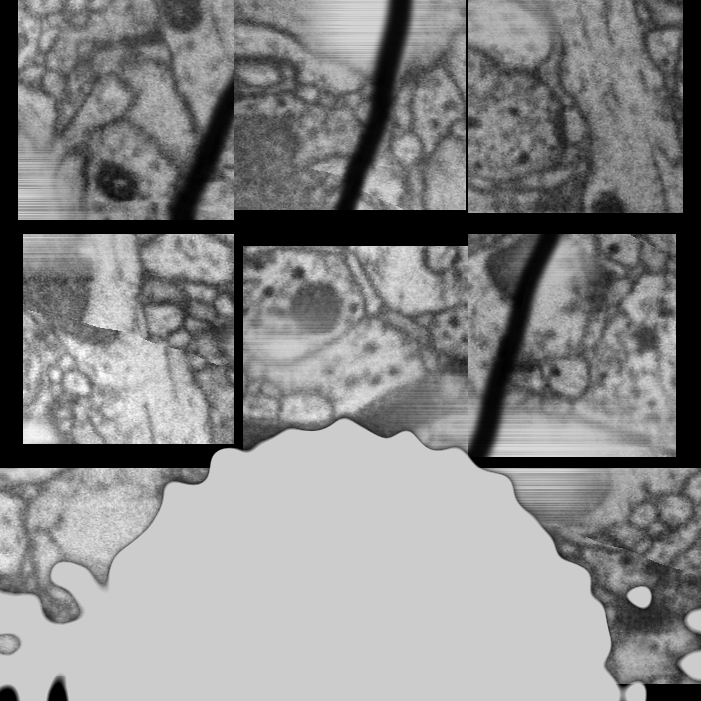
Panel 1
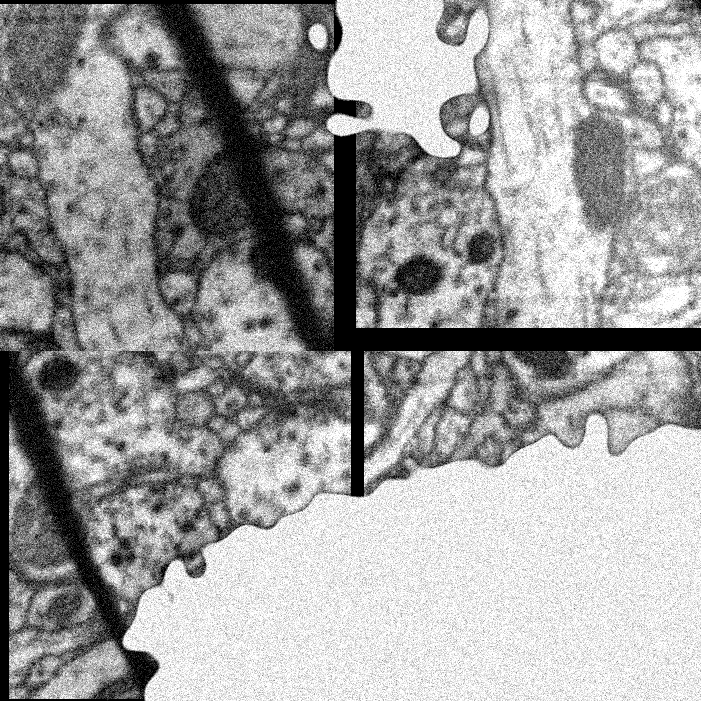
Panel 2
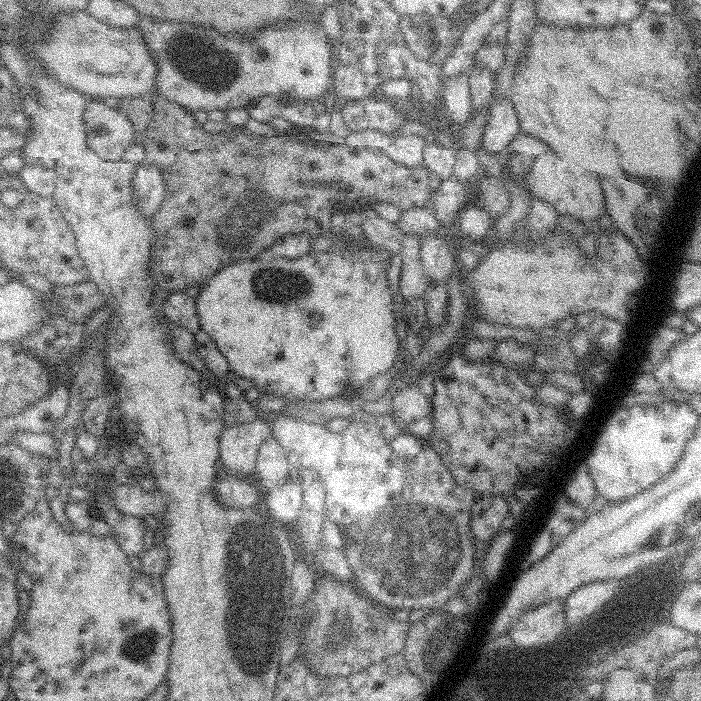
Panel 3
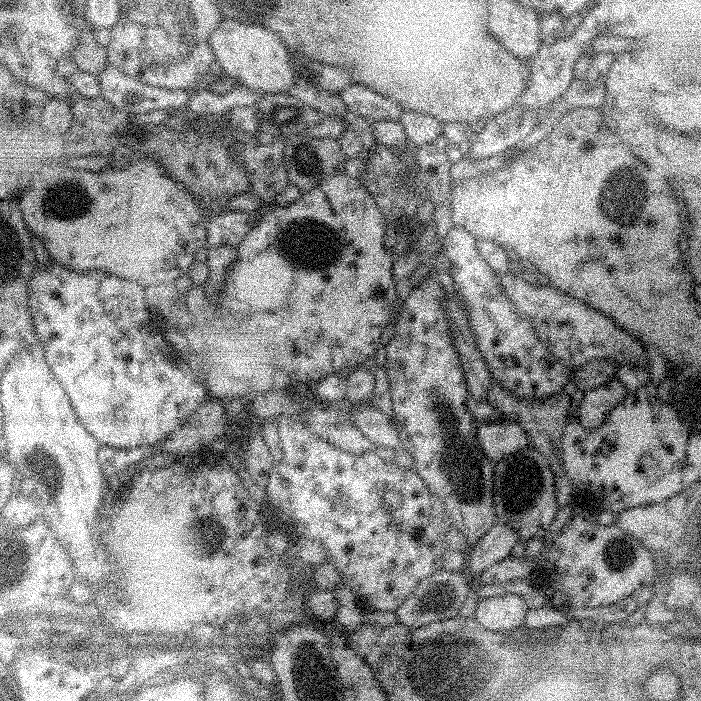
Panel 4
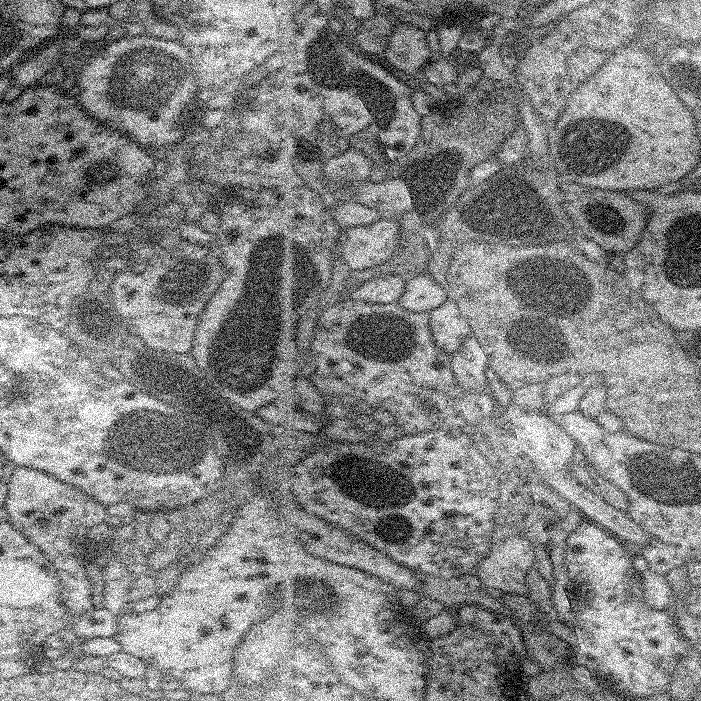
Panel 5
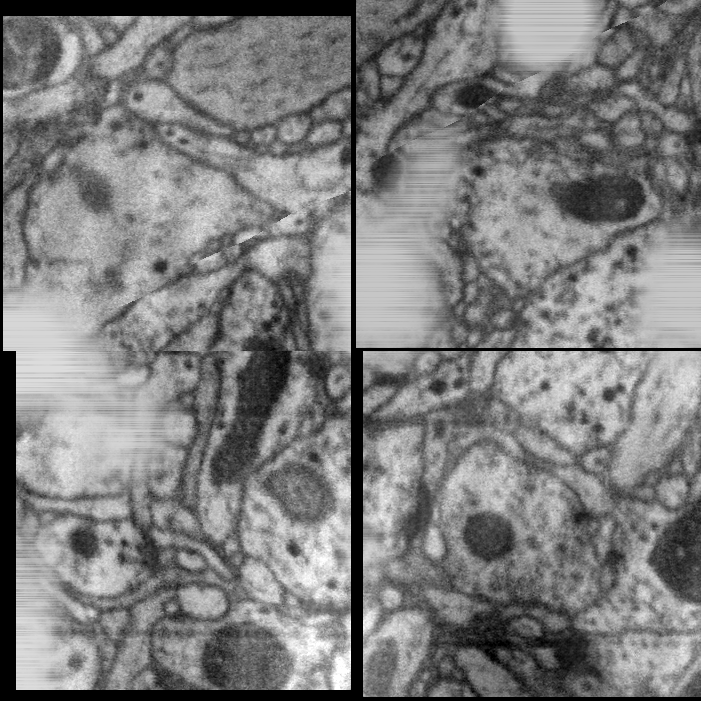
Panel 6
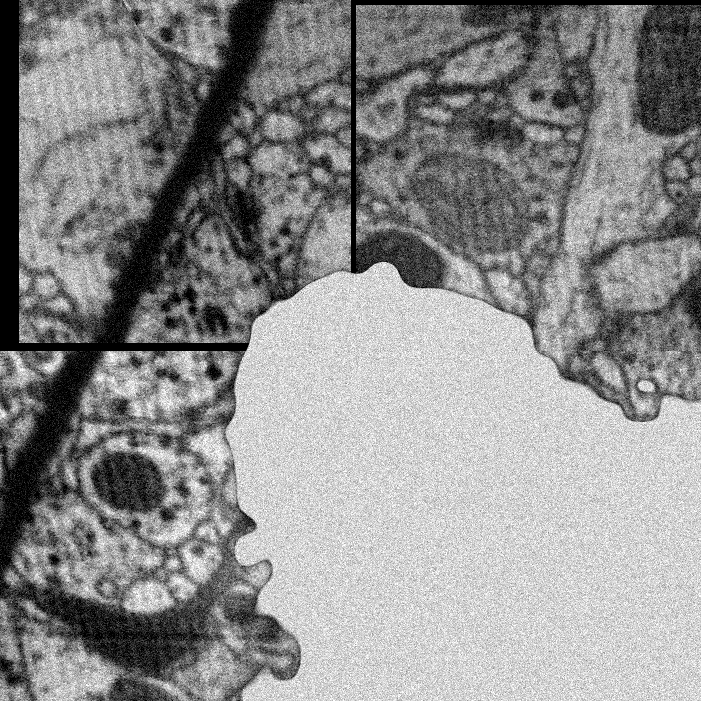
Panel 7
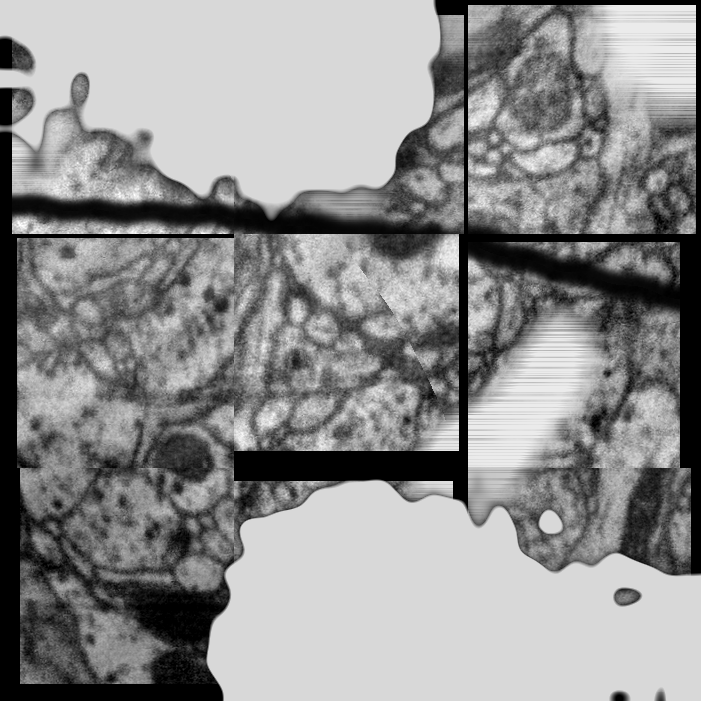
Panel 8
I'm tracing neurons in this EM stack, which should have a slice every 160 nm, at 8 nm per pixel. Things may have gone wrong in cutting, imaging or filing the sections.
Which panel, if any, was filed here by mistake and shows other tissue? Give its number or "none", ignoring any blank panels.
5

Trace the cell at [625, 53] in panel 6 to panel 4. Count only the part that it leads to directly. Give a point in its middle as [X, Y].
[92, 57]

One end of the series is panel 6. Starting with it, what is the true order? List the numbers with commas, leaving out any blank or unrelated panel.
6, 4, 8, 7, 1, 2, 3

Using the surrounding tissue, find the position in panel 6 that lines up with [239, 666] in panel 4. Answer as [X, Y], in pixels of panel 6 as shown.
[453, 673]

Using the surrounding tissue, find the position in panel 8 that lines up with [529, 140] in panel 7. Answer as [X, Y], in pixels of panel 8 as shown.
[531, 180]

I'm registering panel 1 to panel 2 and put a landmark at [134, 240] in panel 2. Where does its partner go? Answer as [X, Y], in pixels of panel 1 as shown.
[610, 5]

